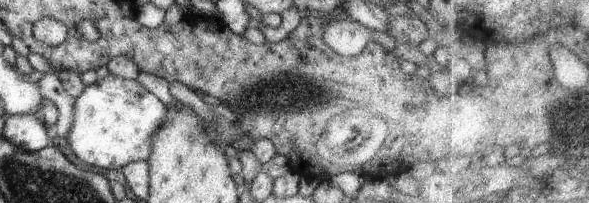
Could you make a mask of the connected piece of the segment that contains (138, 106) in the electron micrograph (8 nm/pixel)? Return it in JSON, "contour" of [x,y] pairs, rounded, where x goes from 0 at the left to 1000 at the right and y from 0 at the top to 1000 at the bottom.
{"contour":[[[183,369],[177,389],[166,384],[163,409],[144,419],[143,448],[127,478],[126,498],[127,571],[124,581],[115,670],[119,734],[126,764],[156,813],[156,823],[173,823],[173,833],[200,833],[221,798],[234,788],[250,793],[256,749],[256,665],[268,621],[280,611],[284,581],[284,527],[265,468],[244,438],[238,409],[222,389],[207,389],[197,369]]]}

